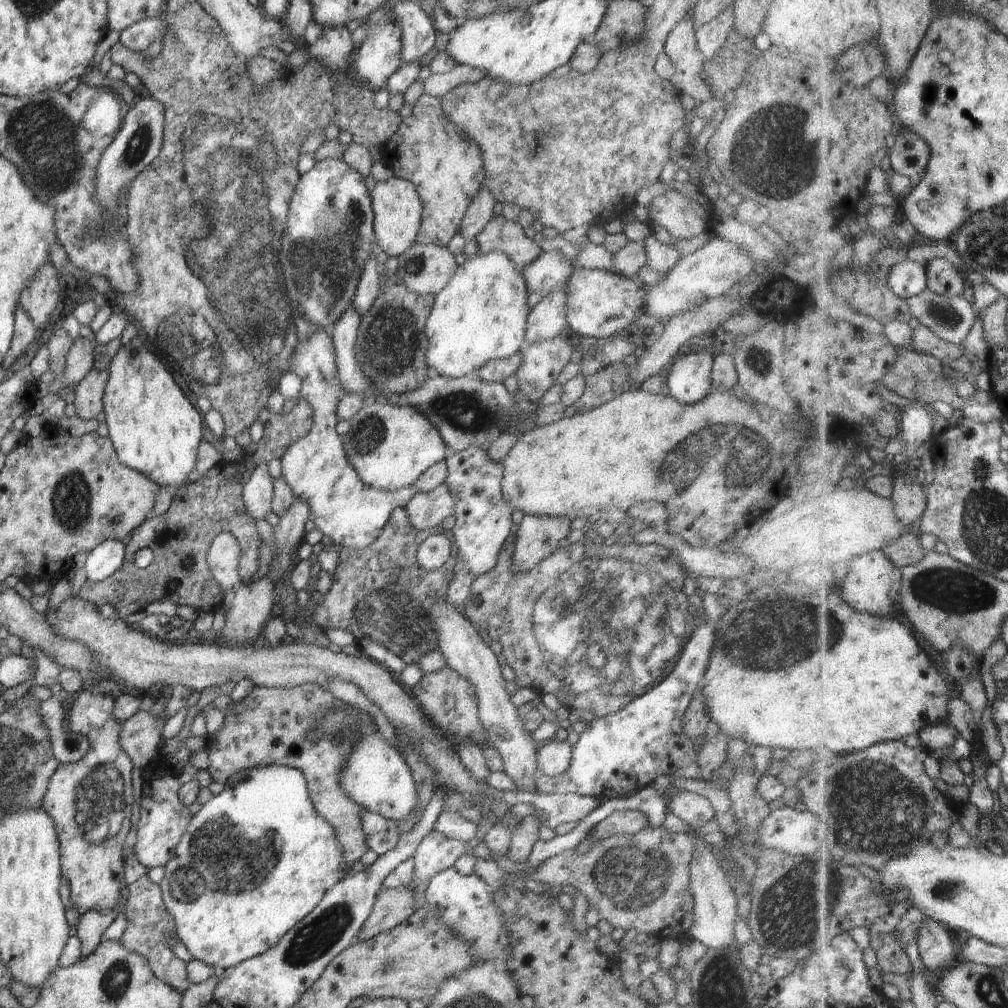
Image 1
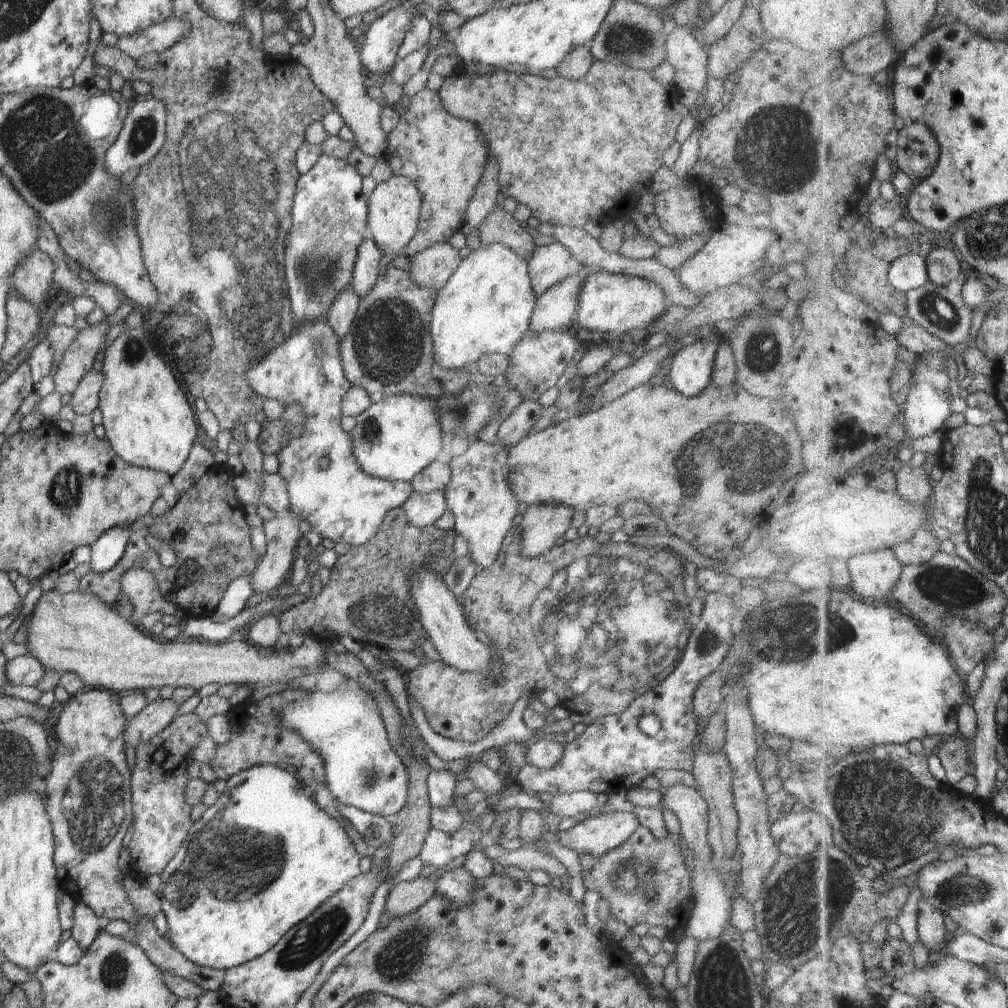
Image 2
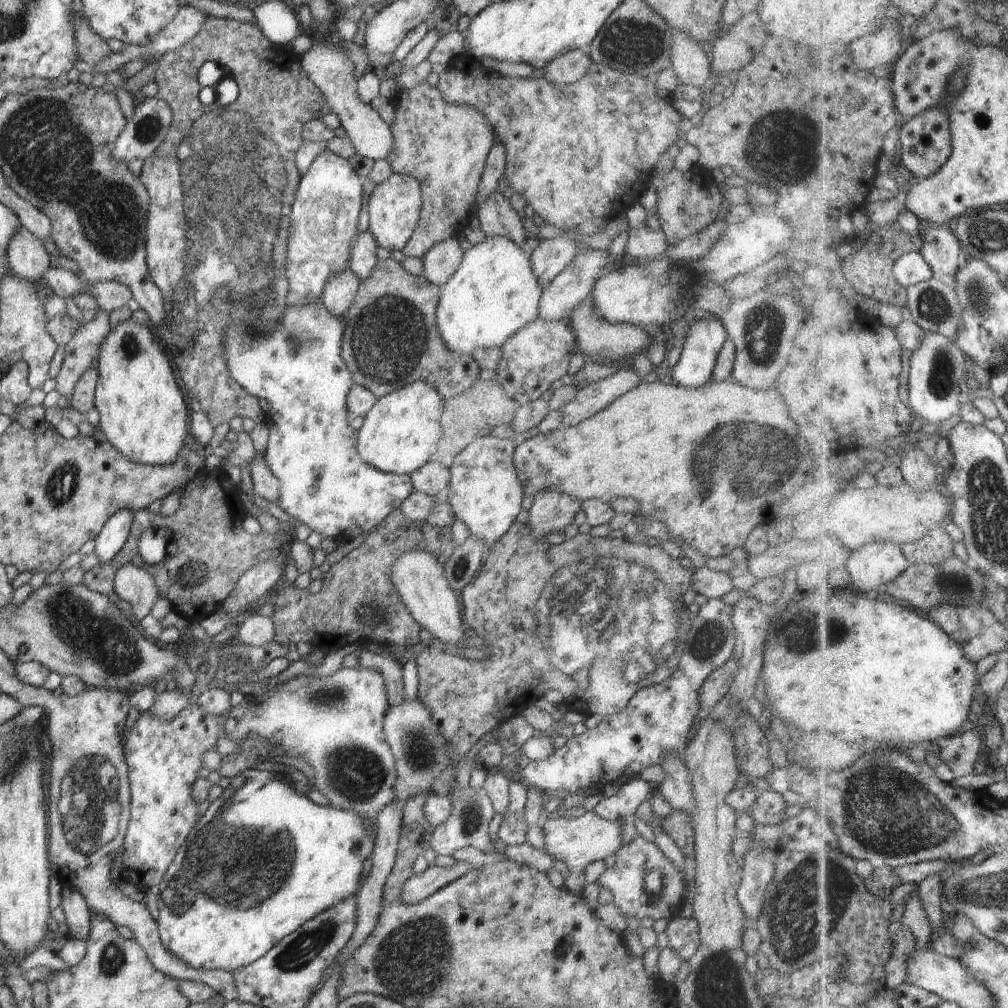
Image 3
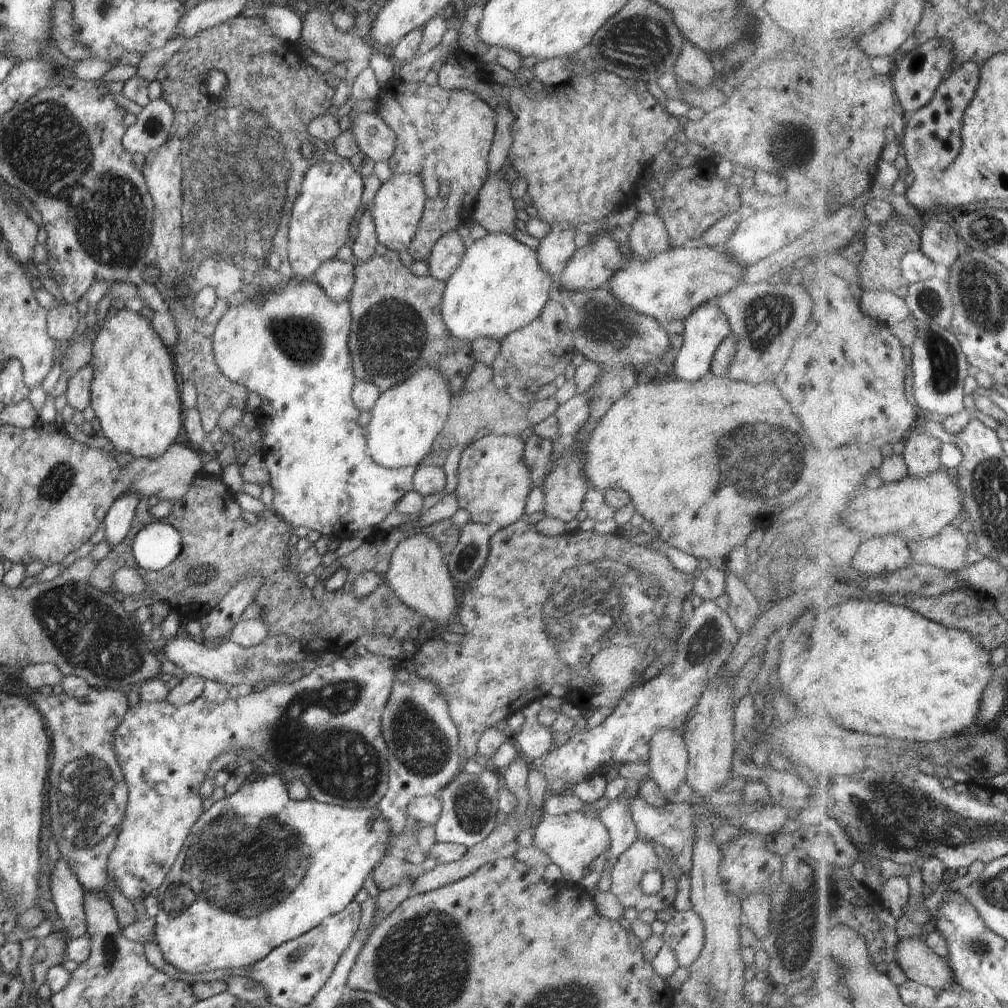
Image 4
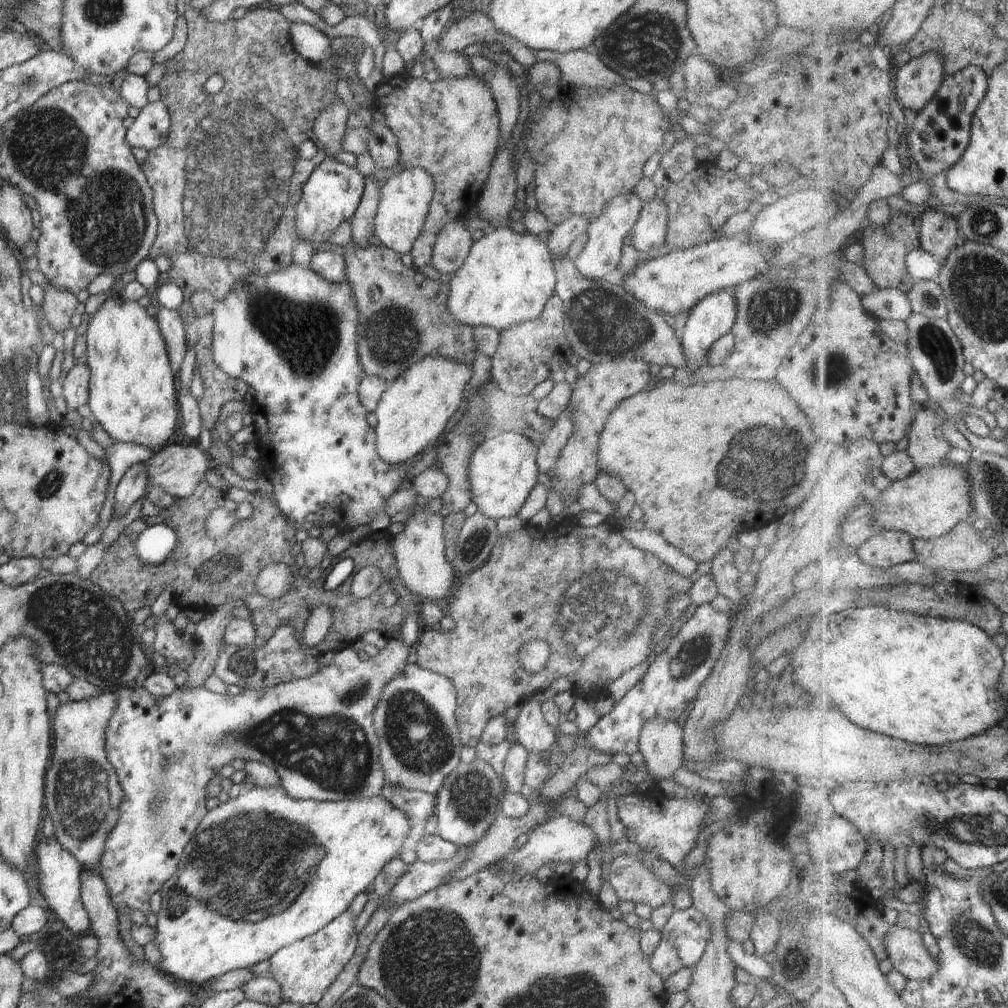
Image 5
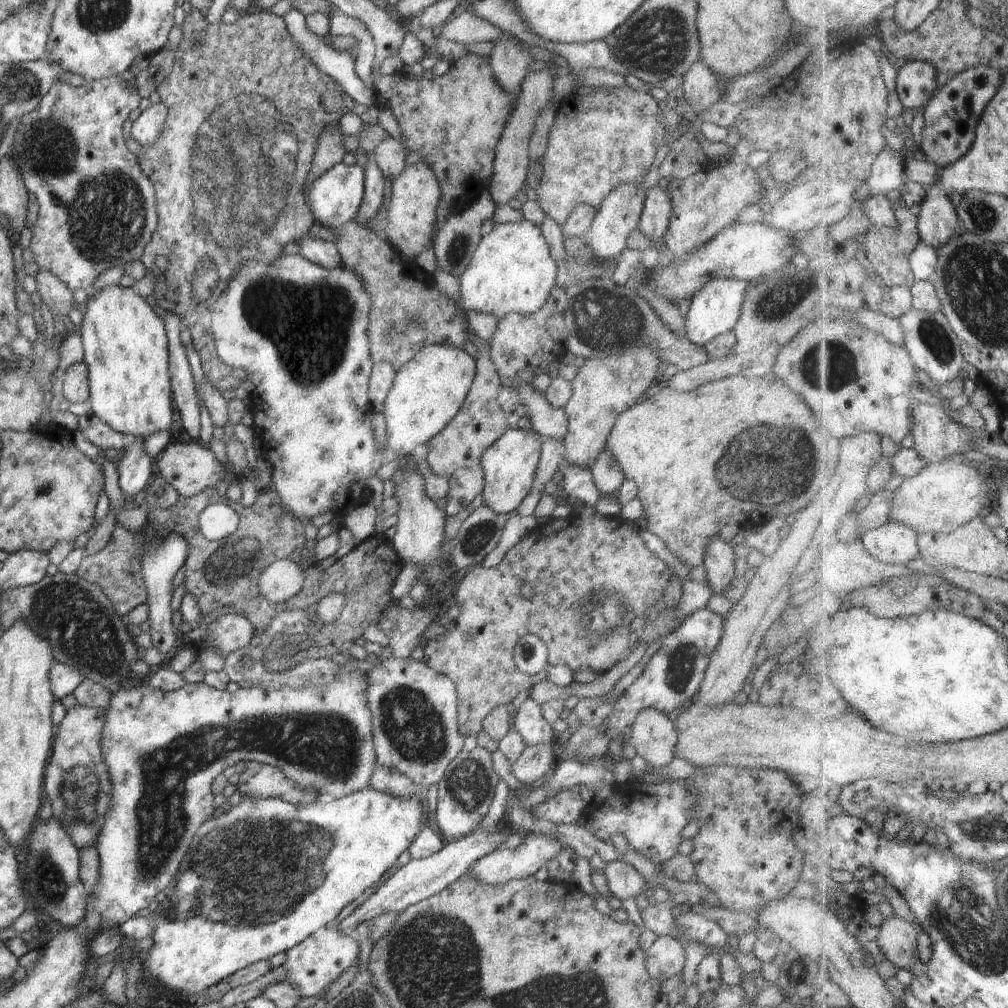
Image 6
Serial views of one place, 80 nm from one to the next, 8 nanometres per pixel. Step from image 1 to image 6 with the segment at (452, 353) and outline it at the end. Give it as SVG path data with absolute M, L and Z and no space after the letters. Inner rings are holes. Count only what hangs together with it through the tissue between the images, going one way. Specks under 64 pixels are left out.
M524 219L520 222L498 224L486 234L470 258L470 264L459 279L461 308L464 313L490 314L498 322L508 314L536 314L557 285L559 268L552 260L550 248L540 234L540 228Z

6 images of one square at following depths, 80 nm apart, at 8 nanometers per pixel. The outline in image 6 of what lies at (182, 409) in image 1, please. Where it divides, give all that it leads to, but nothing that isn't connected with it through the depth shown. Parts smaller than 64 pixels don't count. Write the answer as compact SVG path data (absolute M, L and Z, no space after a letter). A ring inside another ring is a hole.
M119 283L115 285L108 285L101 289L88 290L87 300L84 303L86 311L83 312L83 319L81 322L81 329L78 332L81 336L83 344L83 361L87 364L89 370L89 398L92 402L92 412L96 413L96 416L103 420L110 428L116 430L116 432L125 434L127 440L130 440L132 436L142 437L144 440L150 434L154 434L156 431L168 431L175 432L176 426L172 425L172 391L169 377L169 348L167 341L166 329L162 318L158 317L152 307L146 303L145 298L140 296L132 287L122 287Z

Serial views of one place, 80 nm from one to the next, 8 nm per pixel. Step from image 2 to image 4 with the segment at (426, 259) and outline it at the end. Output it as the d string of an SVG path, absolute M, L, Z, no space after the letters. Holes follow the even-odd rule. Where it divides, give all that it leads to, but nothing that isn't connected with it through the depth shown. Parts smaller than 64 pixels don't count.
M448 232L444 234L432 248L430 257L428 258L427 265L430 269L430 276L436 278L438 282L448 282L452 274L460 267L466 245L463 243L462 238L458 232Z

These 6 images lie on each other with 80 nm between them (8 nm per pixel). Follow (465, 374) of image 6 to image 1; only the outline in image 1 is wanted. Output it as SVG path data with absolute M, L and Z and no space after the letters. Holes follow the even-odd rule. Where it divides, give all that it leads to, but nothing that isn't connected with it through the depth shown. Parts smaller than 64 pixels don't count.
M368 404L350 420L350 431L341 436L348 464L364 486L376 490L400 490L415 485L428 468L445 461L446 445L438 430L412 406Z

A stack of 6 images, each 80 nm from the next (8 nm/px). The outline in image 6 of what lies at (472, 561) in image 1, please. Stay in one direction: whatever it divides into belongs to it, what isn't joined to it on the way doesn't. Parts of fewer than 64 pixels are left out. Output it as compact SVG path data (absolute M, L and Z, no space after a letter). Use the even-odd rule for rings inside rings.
M506 428L504 434L488 446L480 456L480 466L484 472L484 488L480 494L486 508L498 516L516 513L522 500L530 494L534 474L540 459L540 437L537 433L524 428Z

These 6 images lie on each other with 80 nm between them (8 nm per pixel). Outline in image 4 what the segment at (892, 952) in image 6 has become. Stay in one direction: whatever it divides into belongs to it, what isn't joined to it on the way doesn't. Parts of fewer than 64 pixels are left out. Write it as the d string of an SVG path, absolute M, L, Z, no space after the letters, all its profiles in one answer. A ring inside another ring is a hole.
M921 938L901 940L896 961L902 964L909 979L918 984L936 988L940 992L956 984L950 958L943 958L937 954Z

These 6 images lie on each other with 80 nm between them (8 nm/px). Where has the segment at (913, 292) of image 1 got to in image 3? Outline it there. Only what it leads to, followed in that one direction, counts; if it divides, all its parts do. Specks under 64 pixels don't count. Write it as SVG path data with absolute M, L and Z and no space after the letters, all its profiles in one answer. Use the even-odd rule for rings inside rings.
M912 251L897 260L895 275L909 289L911 286L930 280L935 276L935 272L923 255L923 251Z

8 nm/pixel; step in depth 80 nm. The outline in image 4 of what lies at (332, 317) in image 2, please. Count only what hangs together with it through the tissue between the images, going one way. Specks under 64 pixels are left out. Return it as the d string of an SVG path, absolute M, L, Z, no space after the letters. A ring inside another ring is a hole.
M328 260L316 270L315 282L326 292L332 302L349 300L354 288L354 266L351 262Z

